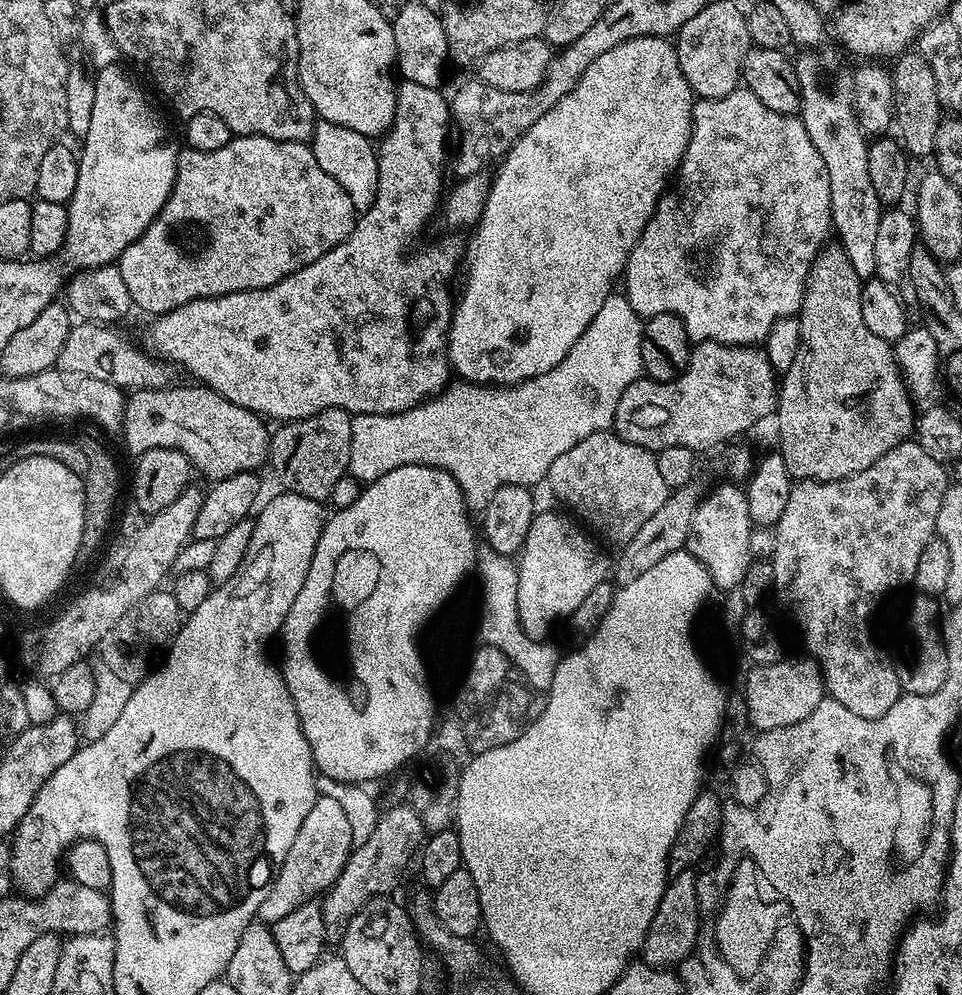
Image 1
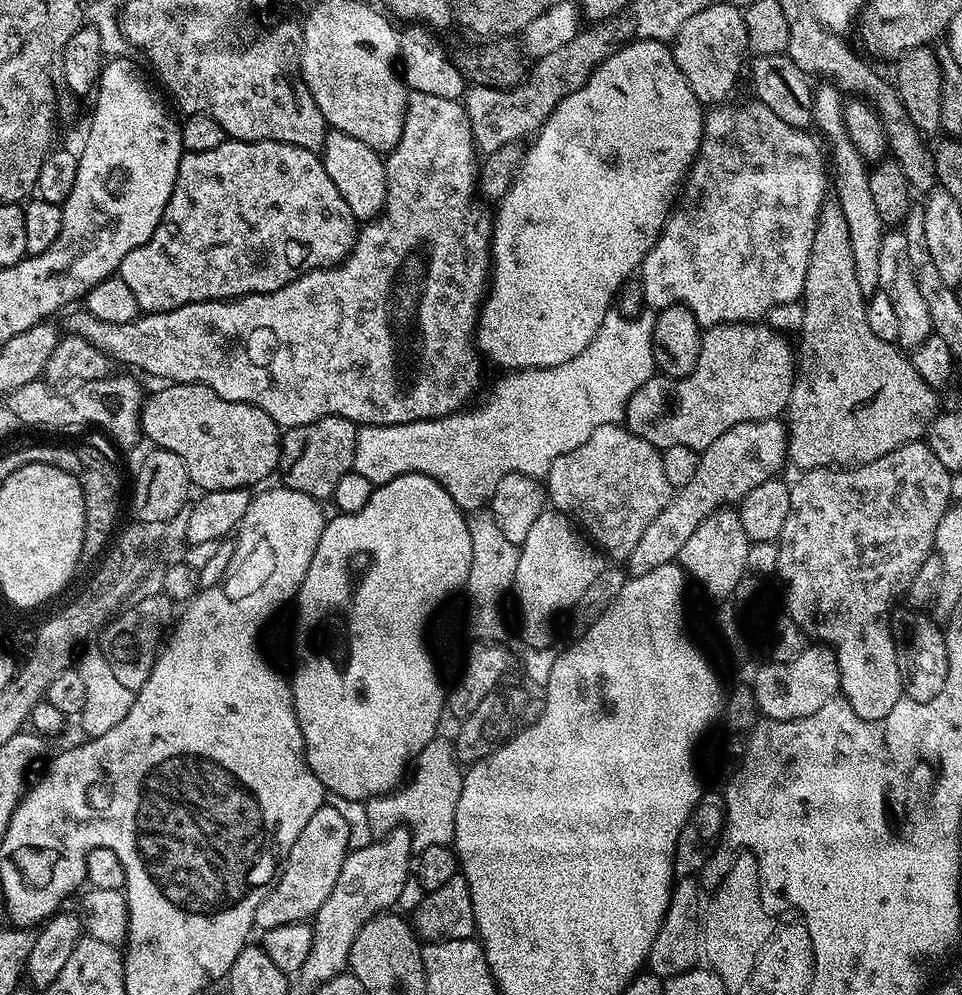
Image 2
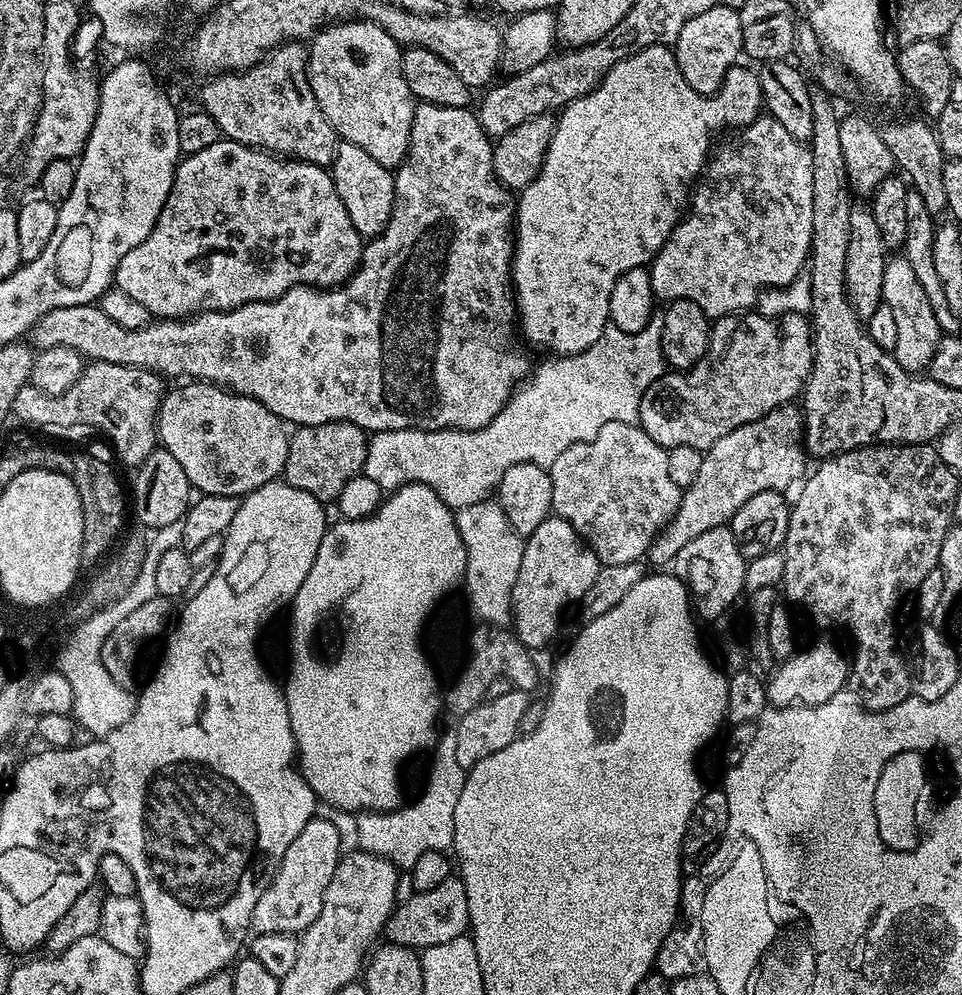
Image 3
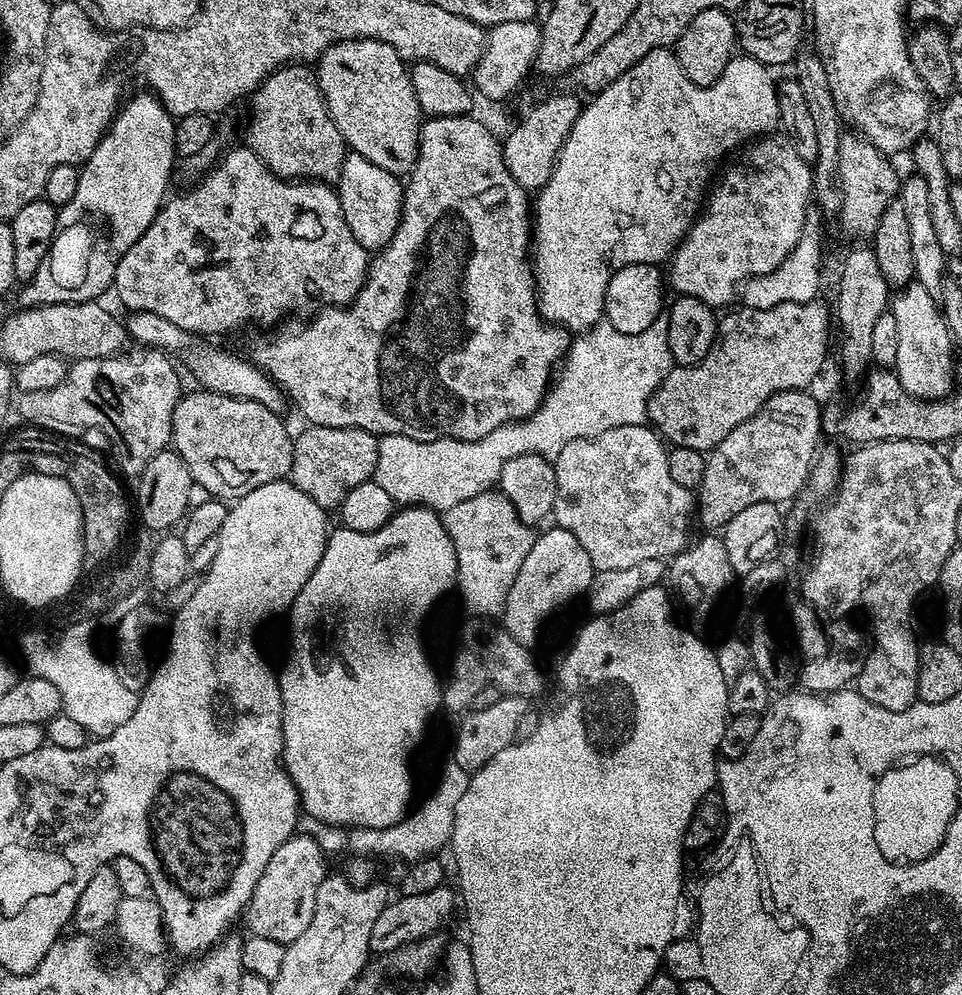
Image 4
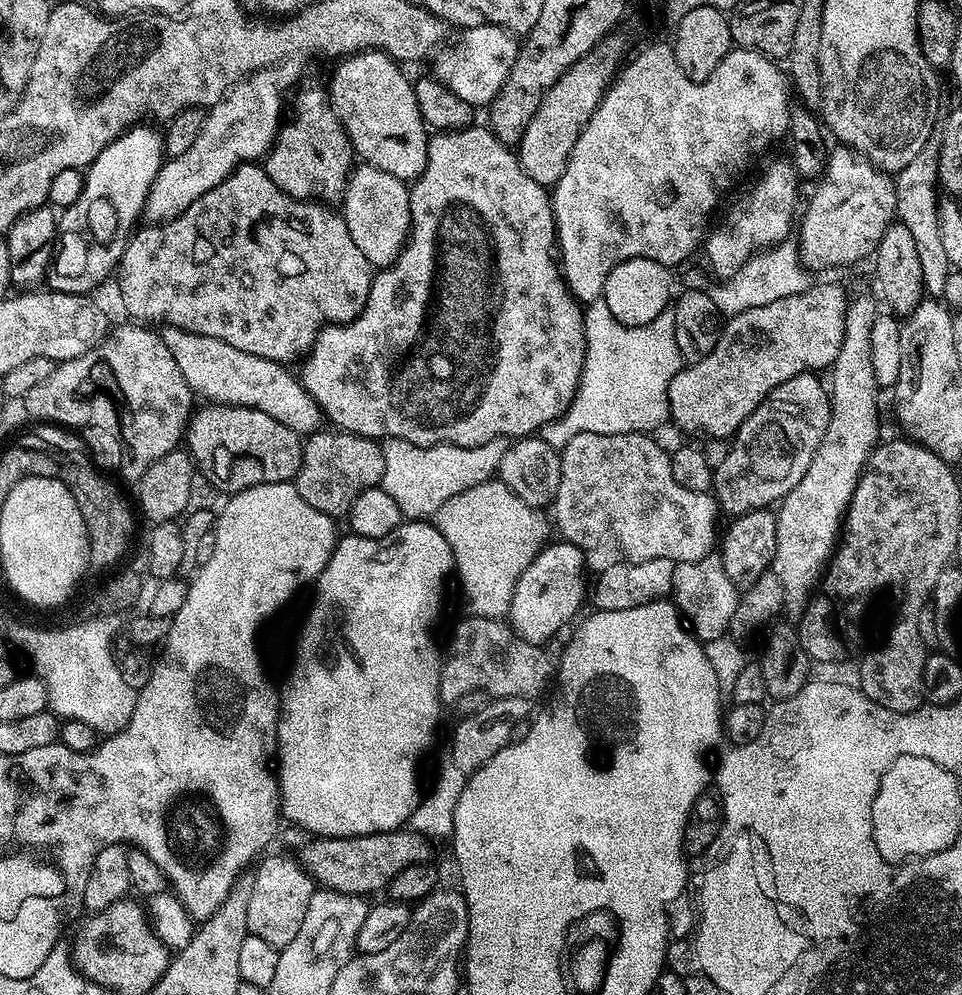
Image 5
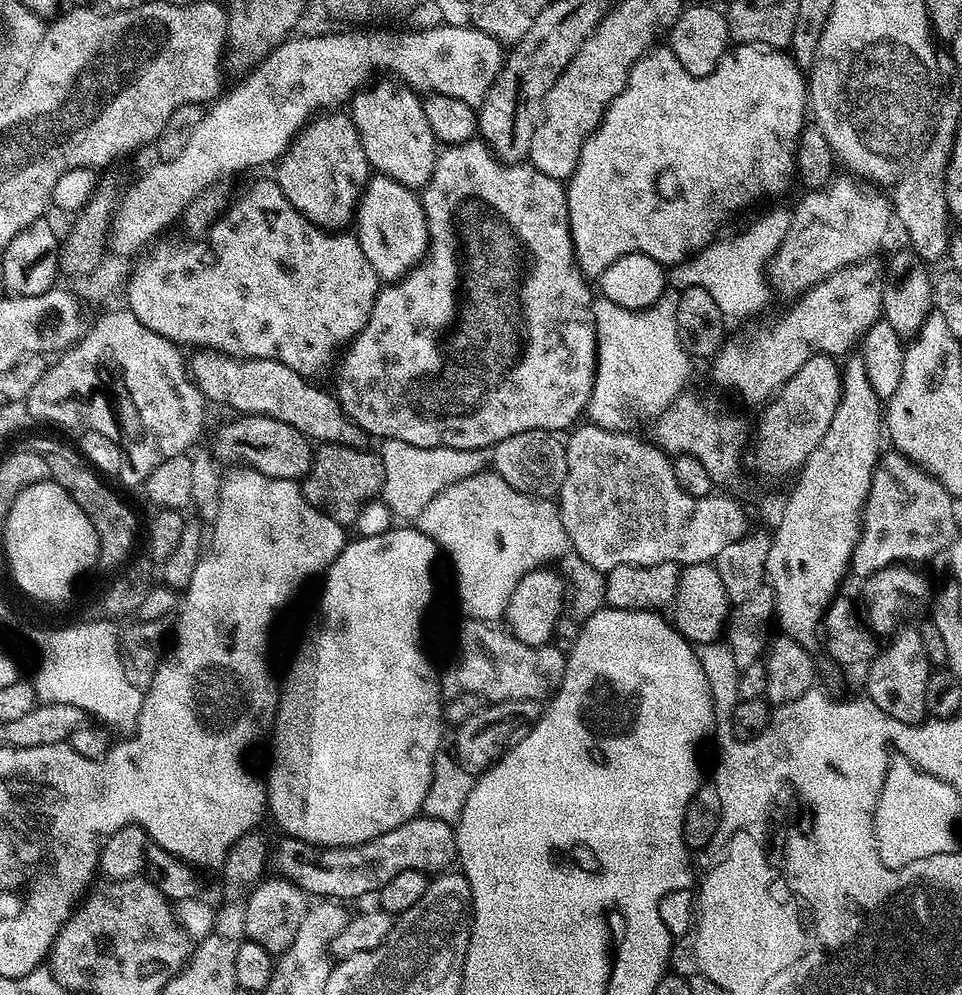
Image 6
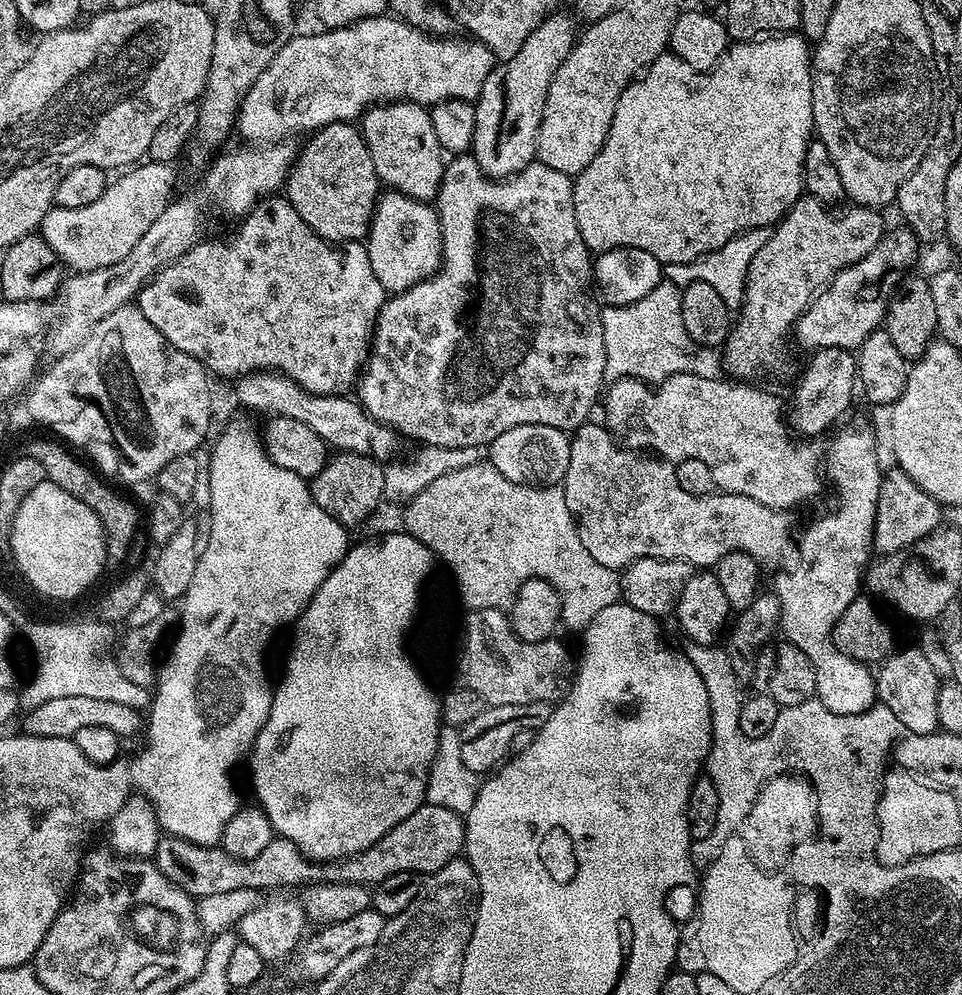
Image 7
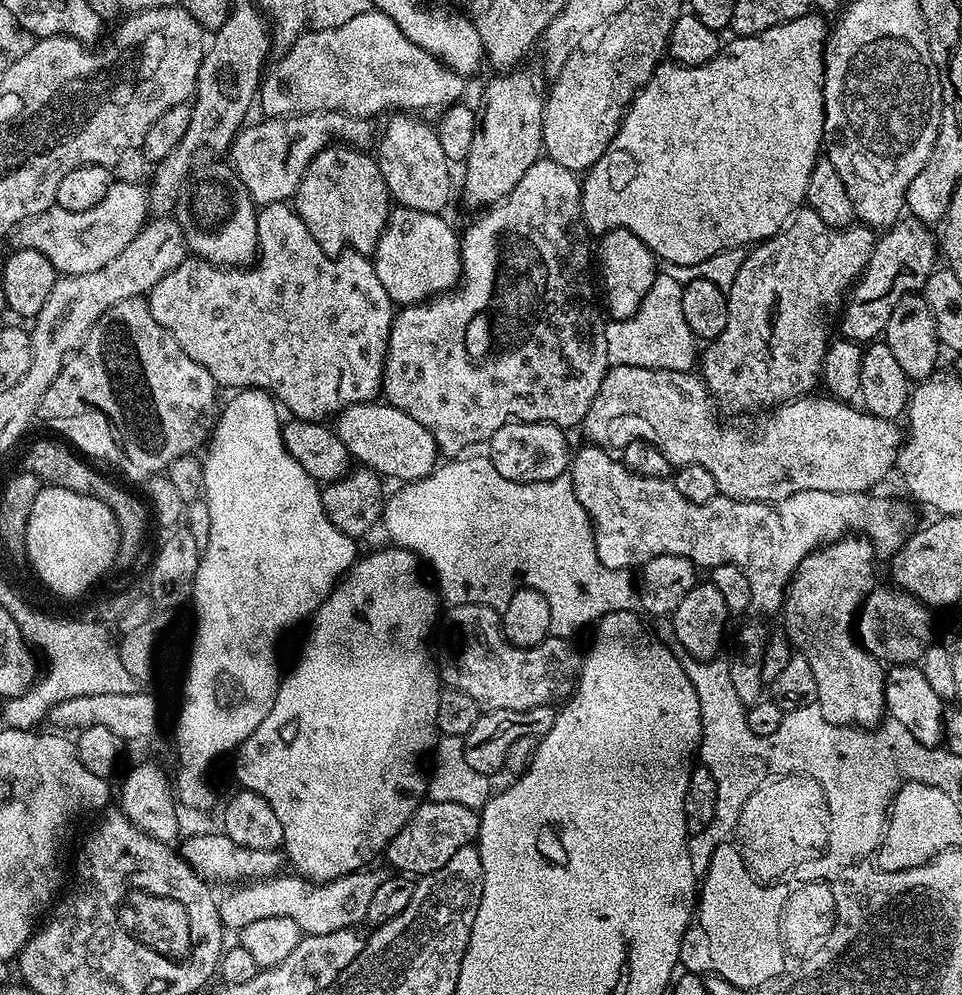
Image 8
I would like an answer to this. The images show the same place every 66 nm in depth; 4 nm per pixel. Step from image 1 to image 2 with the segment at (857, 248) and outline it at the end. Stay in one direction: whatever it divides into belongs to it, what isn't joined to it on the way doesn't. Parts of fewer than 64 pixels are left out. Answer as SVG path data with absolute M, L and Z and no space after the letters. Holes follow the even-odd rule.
M827 82L817 83L812 93L812 122L822 140L822 135L824 135L823 143L830 157L830 176L834 181L834 190L836 186L834 198L842 206L842 215L846 218L847 229L850 230L850 250L854 253L854 275L858 278L861 291L871 294L880 287L878 253L882 246L886 226L882 218L878 218L878 210L874 207L874 201L870 195L869 165L860 157L858 150L854 150L854 142L850 142L846 134L845 103L845 97L836 85ZM826 143L828 143L828 148ZM834 179L836 179L836 184Z

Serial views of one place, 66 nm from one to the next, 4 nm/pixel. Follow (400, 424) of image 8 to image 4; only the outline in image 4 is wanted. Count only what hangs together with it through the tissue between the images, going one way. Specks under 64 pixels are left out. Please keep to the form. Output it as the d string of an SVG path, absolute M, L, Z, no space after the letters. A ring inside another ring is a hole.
M149 311L131 312L124 320L129 337L139 345L157 348L160 351L175 356L176 354L190 370L191 374L201 383L205 391L226 394L227 397L246 398L266 406L272 413L283 415L288 408L288 399L276 384L275 380L265 374L249 359L244 359L216 348L209 341L193 336L184 331L174 322L161 318ZM127 318L127 319L126 319ZM286 408L286 410L285 410Z

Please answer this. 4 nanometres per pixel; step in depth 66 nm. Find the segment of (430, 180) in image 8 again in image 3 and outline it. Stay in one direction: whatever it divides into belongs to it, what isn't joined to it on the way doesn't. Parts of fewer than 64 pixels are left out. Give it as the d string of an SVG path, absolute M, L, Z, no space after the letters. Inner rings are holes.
M351 19L333 22L311 37L308 49L308 81L326 122L334 126L337 137L343 143L362 146L374 162L393 170L400 167L410 146L410 130L414 122L417 99L410 94L406 78L402 74L402 48L394 38L373 21Z

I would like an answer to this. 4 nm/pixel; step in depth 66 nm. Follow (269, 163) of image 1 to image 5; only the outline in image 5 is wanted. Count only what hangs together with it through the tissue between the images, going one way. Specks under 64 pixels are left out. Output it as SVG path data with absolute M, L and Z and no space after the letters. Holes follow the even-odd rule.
M256 162L241 164L234 169L222 183L214 186L214 190L202 194L202 198L198 198L198 202L190 205L181 216L158 224L148 224L144 229L142 228L133 231L132 239L128 241L118 265L120 300L124 303L125 310L132 315L129 317L133 321L147 322L152 326L180 327L182 331L218 338L234 346L238 351L276 360L279 364L287 365L288 360L294 359L295 356L303 357L316 340L321 328L329 324L347 324L349 320L359 316L366 306L368 296L372 293L373 266L370 262L366 262L362 250L354 246L354 238L350 238L350 230L346 230L343 215L335 207L323 202L296 200L290 194L278 190L278 186L270 182L264 167Z

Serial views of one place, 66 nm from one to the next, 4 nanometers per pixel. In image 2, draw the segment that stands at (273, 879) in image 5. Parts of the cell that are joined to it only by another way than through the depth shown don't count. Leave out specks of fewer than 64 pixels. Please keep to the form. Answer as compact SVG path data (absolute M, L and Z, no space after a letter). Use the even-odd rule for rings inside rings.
M325 806L314 810L314 818L306 822L294 846L290 846L266 898L262 898L256 911L255 927L260 930L274 930L274 926L290 926L311 921L322 902L330 898L334 882L338 882L342 862L350 851L348 839L351 836L352 828L338 809Z

